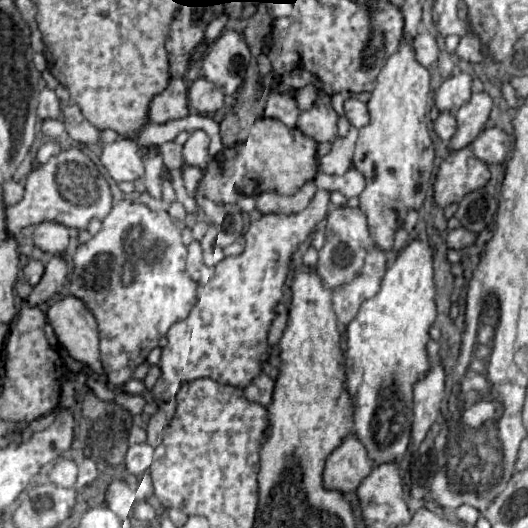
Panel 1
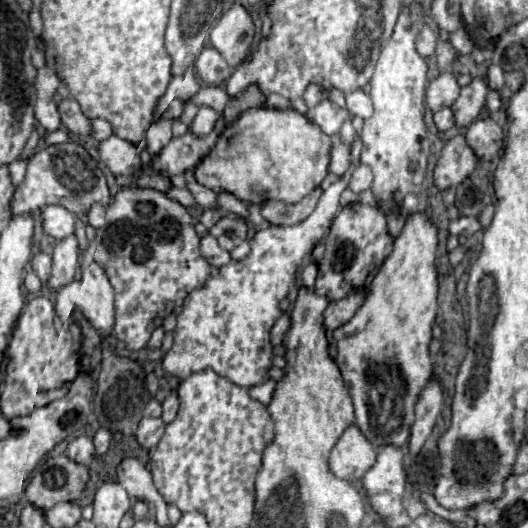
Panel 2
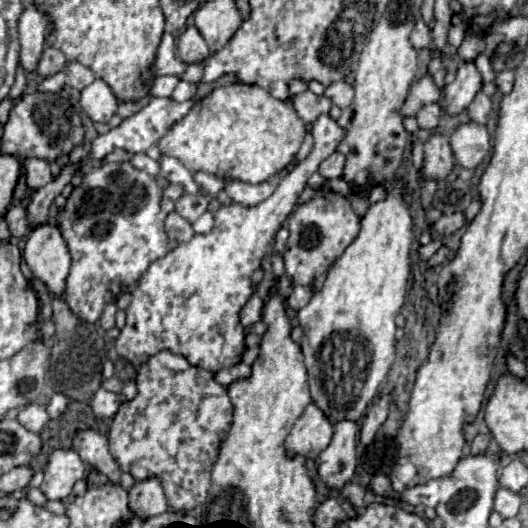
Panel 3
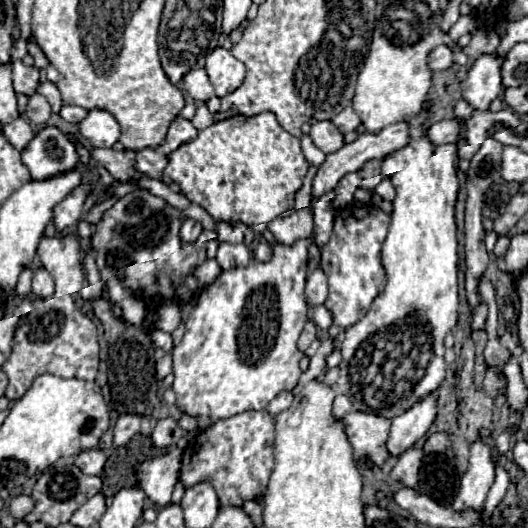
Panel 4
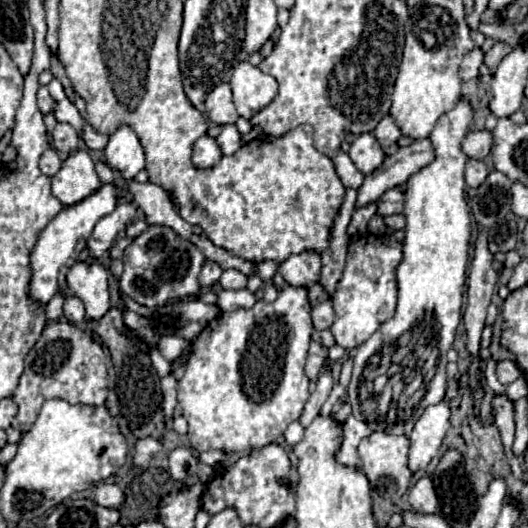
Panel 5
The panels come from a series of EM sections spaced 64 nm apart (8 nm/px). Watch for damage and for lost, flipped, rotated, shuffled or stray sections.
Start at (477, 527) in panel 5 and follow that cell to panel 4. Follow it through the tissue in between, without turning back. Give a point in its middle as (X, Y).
(474, 486)

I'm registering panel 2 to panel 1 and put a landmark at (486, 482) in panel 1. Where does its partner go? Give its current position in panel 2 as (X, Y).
(486, 490)

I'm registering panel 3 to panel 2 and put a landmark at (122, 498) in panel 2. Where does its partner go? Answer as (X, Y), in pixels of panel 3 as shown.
(73, 467)

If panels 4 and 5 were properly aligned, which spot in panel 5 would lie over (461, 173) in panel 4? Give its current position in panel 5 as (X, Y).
(469, 206)

